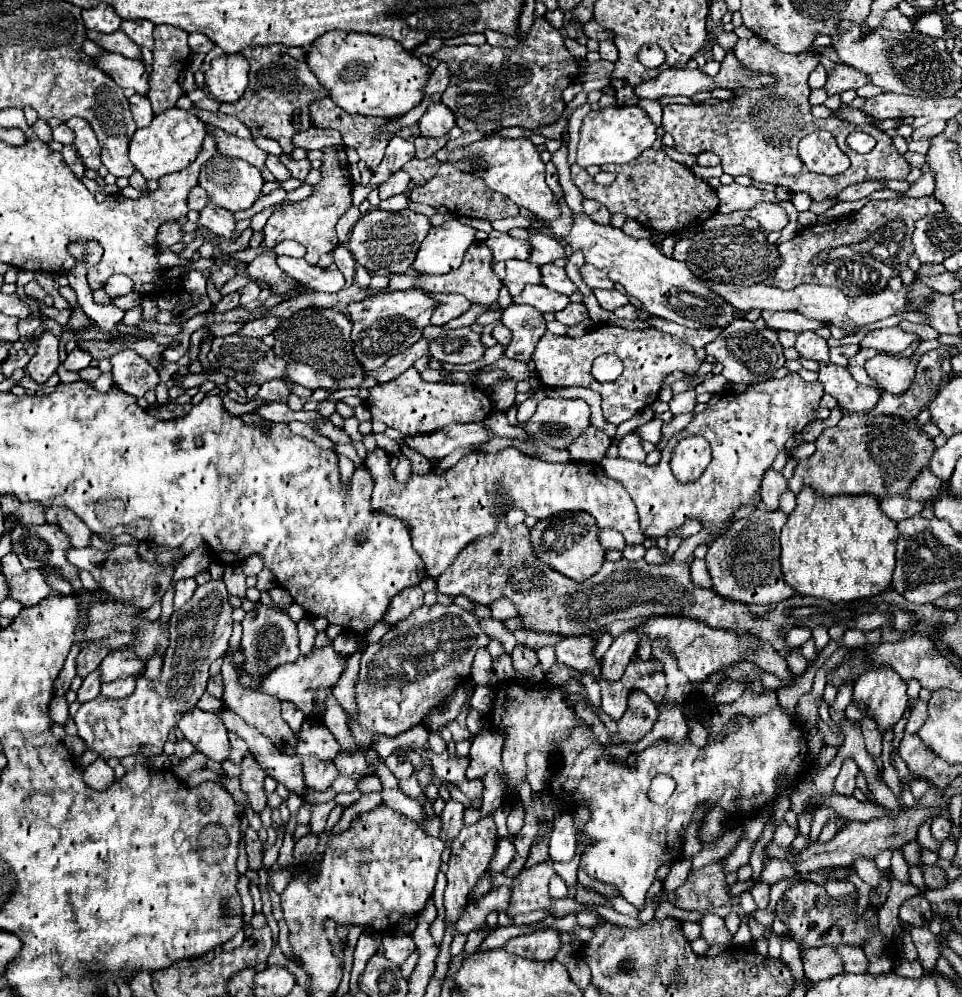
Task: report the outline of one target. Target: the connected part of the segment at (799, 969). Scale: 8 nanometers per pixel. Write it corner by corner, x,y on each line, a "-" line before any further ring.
783,937
783,949
781,949
781,959
789,965
793,977
799,981
803,979
803,961
801,961
801,955
799,955
799,947
797,943
793,943
791,939

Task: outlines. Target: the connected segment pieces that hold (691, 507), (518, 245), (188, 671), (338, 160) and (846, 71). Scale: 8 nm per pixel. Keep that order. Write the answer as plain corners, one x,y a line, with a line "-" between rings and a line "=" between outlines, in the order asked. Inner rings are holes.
789,373
783,379
761,381
761,383
751,385
751,389
747,393
725,393
715,405
711,405
705,411
697,413
693,417
693,421
683,431
679,431
677,435
673,435
669,439
667,447
663,449
661,461
657,465
647,467
645,463
629,461
629,459
623,459
623,457
615,457
615,459
603,457
601,467
611,479
621,481
621,485
631,495
631,499
633,499
633,503
635,503
635,507
639,511
639,523
641,523
641,531
643,531
645,537
655,537
657,539
661,535
671,535
687,519
693,519
693,517
699,519
705,529
715,529
717,531
717,529
721,529
721,523
725,523
739,505
751,501
751,497
755,495
757,487
761,485
763,473
773,465
777,453
783,451
783,445
789,439
789,431
791,429
801,431
809,421
817,419
815,409
819,407
821,395
823,395
823,387
821,387
819,381
807,383
797,373
-
693,435
701,435
701,437
705,437
709,441
711,451
713,451
713,459
711,459
711,463
707,465
707,469
703,471
703,475
697,481
681,483
681,481
675,479
675,475
673,475
673,471
669,467
669,459
671,459
673,447
681,439
687,439
687,437
693,437
=
491,231
485,243
493,251
493,263
509,261
509,259
529,259
527,241
519,241
519,239
511,237
509,233
=
209,581
193,593
193,599
185,603
185,607
175,609
171,615
171,637
169,637
169,649
163,659
163,673
159,679
145,679
137,677
137,687
135,693
125,697
125,699
109,699
105,695
97,695
93,701
87,701
79,707
79,711
73,715
73,721
77,725
77,735
85,741
87,749
99,753
103,759
123,759
125,755
159,755
163,753
163,745
167,741
169,731
175,727
177,719
189,711
189,707
195,707
199,697
205,693
205,685
209,679
209,665
221,657
227,647
229,647
229,637
231,637
231,603
229,603
229,593
225,589
223,581
=
337,145
337,147
327,147
323,151
325,151
323,165
321,165
323,179
321,179
321,183
315,185
313,195
309,195
305,201
299,201
295,205
273,211
273,215
267,219
267,225
263,229
263,235
265,235
263,245
265,247
273,247
283,239
295,239
295,241
303,243
307,247
305,261
309,265
317,265
319,257
323,253
329,253
337,245
335,223
351,207
353,181
351,181
351,173
349,173
345,147
=
835,63
833,71
827,75
825,91
827,91
827,95
833,95
833,93
843,93
847,89
859,89
867,83
871,83
871,79
863,71
843,65
843,63

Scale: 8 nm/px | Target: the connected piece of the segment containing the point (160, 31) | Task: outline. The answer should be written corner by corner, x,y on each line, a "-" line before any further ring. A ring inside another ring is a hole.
157,25
153,31
155,37
155,47
153,47
153,73
149,75
149,93
147,99
153,105
153,113
159,115
171,107
175,107
177,99
183,95
179,83
177,83
177,75
181,69
185,69
187,65
187,57
189,57
189,45
187,45
187,33
181,31
179,27
173,25

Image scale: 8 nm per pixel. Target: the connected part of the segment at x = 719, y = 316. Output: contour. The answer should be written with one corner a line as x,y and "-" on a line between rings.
581,213
573,215
573,229
565,241
573,249
583,251
585,263
595,265
597,269
607,269
613,283
621,283
629,297
639,299
643,309
657,317
693,329
725,329
733,319
737,319
737,311
725,303
721,295
711,291
685,263
665,257
649,239
633,239
621,229
613,225
597,225

